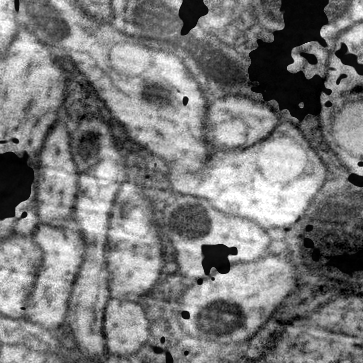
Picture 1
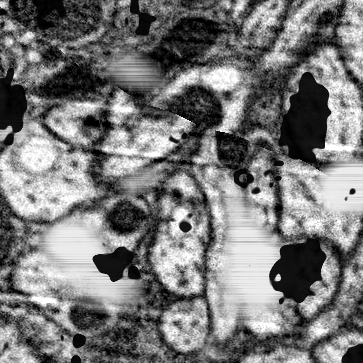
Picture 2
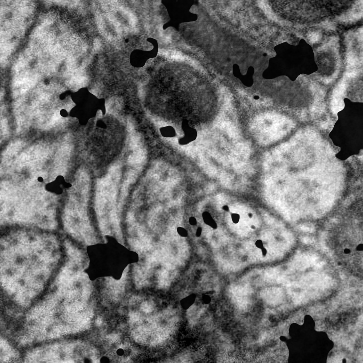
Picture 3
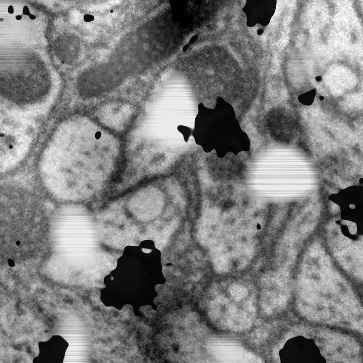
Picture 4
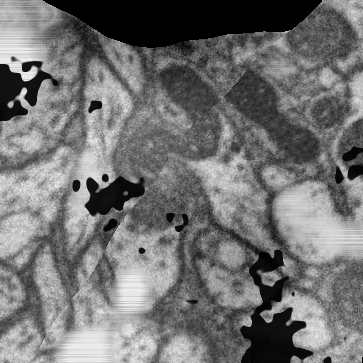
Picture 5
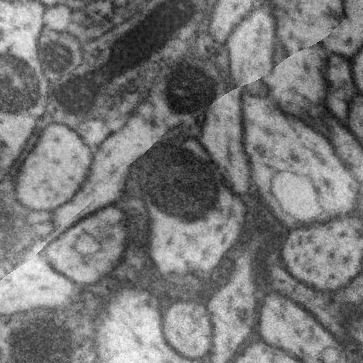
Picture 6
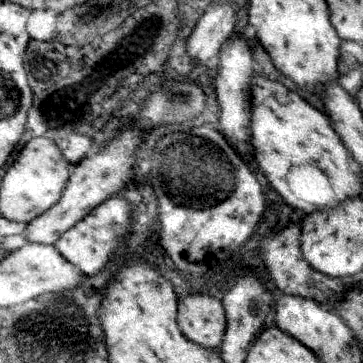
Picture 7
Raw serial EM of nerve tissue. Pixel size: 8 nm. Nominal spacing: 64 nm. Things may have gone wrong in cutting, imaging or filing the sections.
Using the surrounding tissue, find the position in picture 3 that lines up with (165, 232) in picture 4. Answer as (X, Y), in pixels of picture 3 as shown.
(222, 247)

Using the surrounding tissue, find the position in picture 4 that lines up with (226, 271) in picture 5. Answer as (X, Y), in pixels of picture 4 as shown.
(148, 221)

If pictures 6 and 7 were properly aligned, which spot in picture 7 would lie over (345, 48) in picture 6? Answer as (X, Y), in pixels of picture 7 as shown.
(360, 38)

